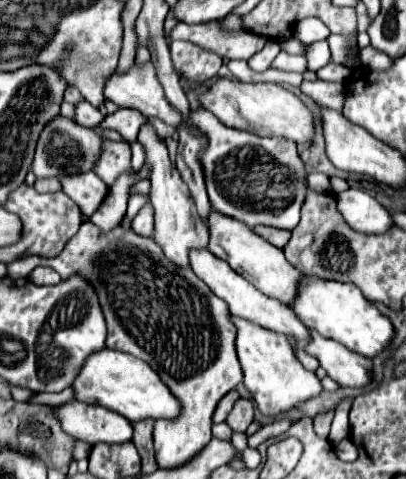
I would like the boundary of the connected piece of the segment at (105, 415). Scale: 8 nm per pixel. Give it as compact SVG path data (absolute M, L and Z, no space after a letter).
M68 401L54 407L62 431L74 439L94 443L126 443L132 439L132 425L122 415L82 401Z

